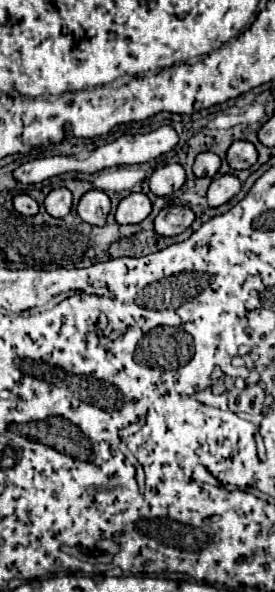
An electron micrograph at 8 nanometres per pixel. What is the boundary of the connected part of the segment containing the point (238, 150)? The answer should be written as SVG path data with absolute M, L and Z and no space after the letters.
M238 140L238 142L234 142L230 146L226 160L228 160L228 164L230 164L232 170L248 170L250 166L256 164L258 152L256 152L256 148L250 142Z

